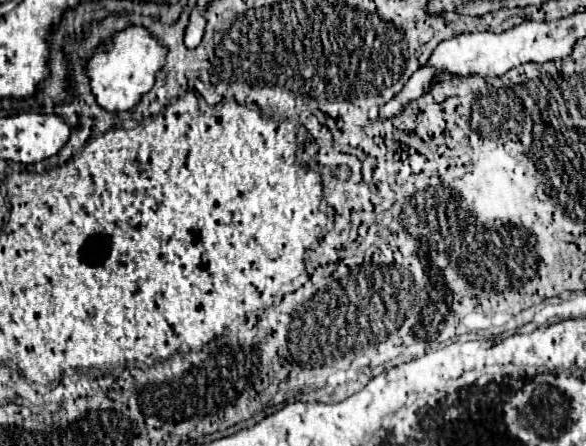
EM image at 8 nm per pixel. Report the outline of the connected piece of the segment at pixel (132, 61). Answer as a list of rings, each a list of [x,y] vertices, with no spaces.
[[[130,26],[124,32],[114,34],[110,44],[100,46],[94,54],[94,58],[88,62],[88,76],[90,76],[90,86],[92,92],[98,100],[98,104],[108,110],[108,112],[118,112],[118,110],[130,110],[134,108],[142,94],[146,94],[156,80],[156,74],[164,66],[166,58],[166,48],[150,38],[146,28],[136,28]]]

